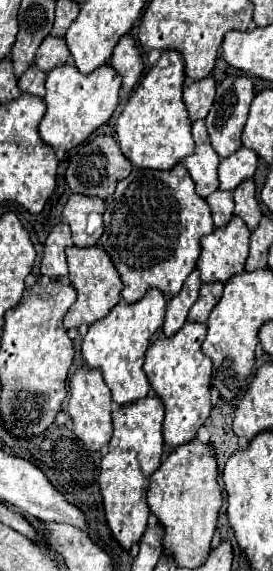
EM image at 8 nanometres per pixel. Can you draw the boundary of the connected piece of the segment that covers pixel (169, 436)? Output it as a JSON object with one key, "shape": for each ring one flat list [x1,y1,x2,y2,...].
{"shape":[[185,322,183,328,167,338,157,338,145,354,145,374,157,396,161,396,165,404,165,420,163,420,163,438,169,446,179,446,181,442,189,442,195,438,199,426,207,420,211,412,211,360,201,350,201,340,205,340,203,322]]}

